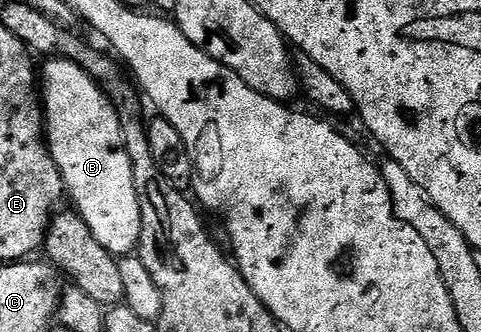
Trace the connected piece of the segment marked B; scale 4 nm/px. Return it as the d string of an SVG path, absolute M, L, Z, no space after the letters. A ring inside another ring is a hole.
M55 56L50 59L51 62L47 67L41 70L41 101L45 111L45 137L47 144L51 148L51 155L57 164L57 168L63 177L63 184L69 198L72 198L74 209L85 220L85 224L89 224L89 232L93 232L93 240L97 240L97 244L101 244L101 248L105 248L111 254L116 256L126 256L138 247L139 237L141 236L141 208L139 207L139 197L137 196L137 188L133 184L133 164L129 160L129 152L125 148L125 140L123 139L123 129L119 123L119 113L115 111L115 106L111 99L103 92L102 86L92 80L85 71L77 65L76 62L70 62L68 58Z

